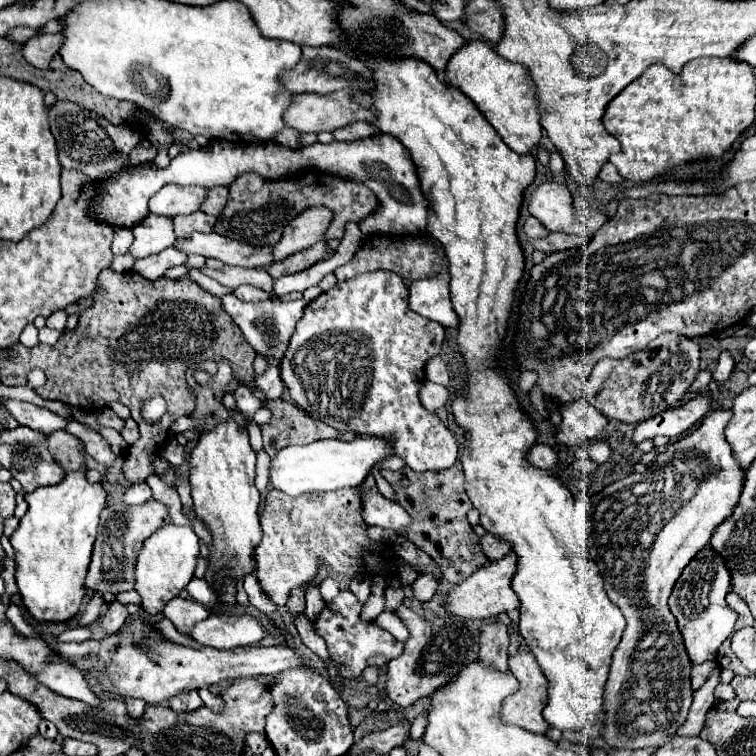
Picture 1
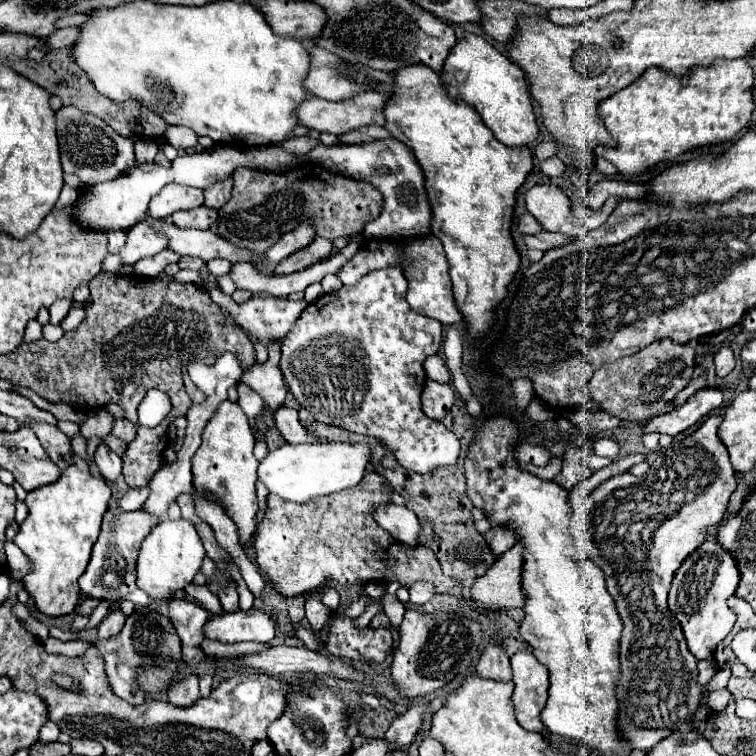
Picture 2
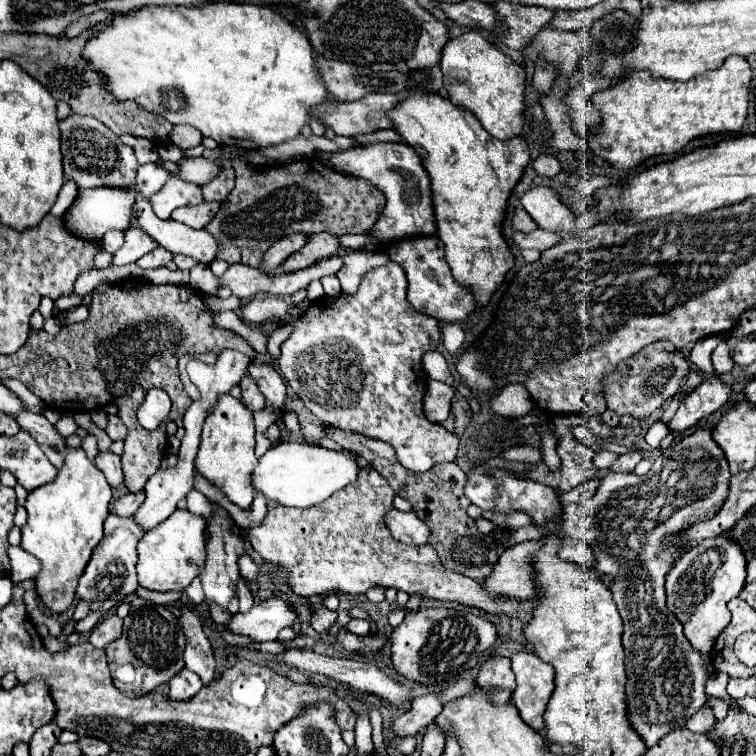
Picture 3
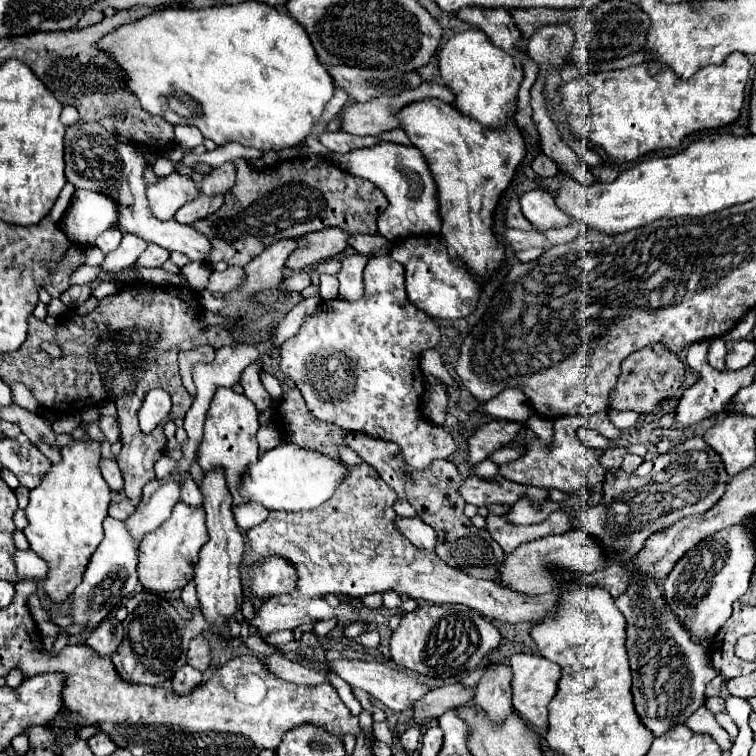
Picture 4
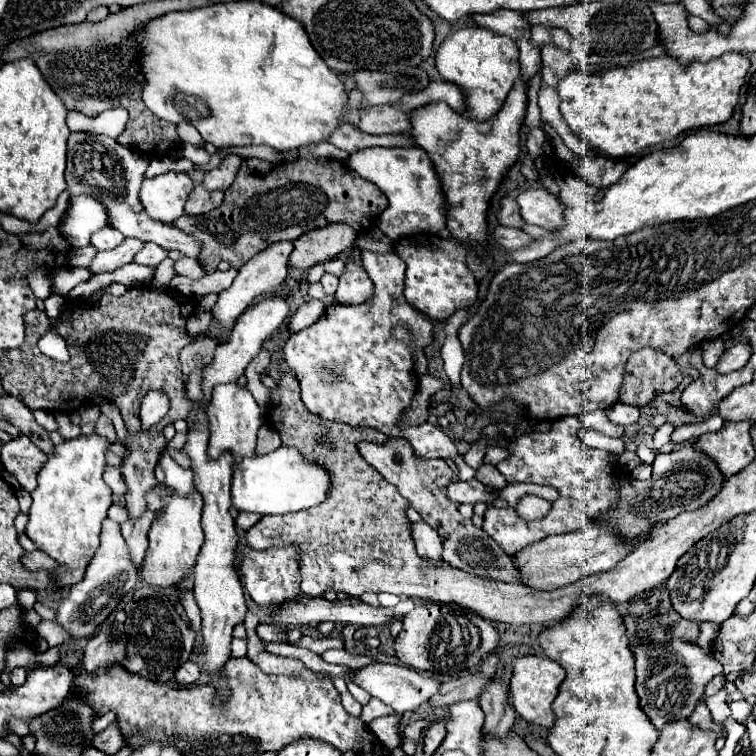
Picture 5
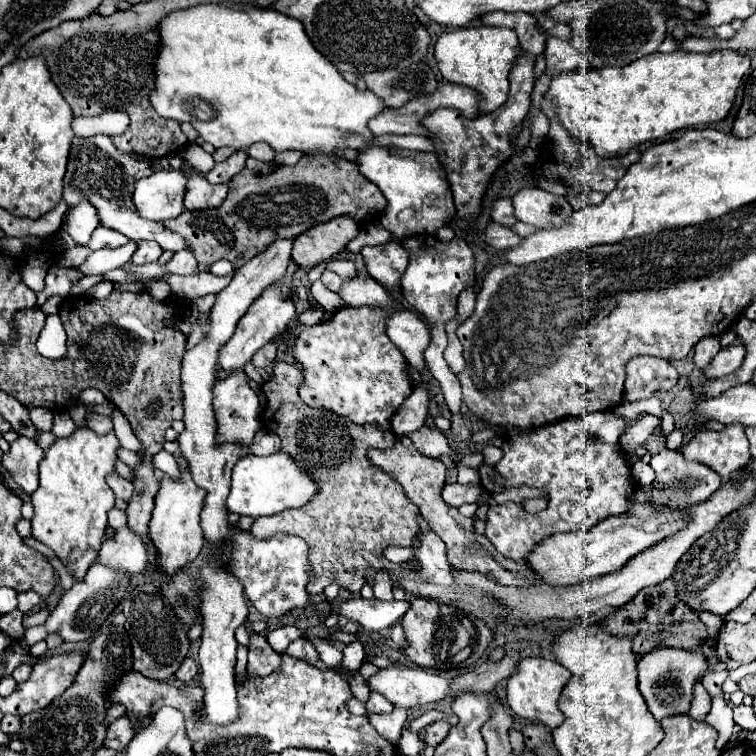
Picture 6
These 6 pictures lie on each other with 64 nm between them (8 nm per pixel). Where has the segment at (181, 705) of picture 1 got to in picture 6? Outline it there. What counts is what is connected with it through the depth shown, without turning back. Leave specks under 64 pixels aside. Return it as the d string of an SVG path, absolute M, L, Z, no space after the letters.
M186 658L186 660L182 662L182 666L178 668L178 672L176 672L176 678L182 680L182 682L190 682L190 680L196 678L196 674L198 674L196 662L194 662L192 658Z

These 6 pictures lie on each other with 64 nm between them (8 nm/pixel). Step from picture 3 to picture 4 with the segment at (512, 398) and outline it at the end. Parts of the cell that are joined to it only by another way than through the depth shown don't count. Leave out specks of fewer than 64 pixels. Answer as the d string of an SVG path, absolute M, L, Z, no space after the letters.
M506 388L498 396L486 402L486 412L496 418L506 418L506 420L528 420L532 416L532 406L528 404L528 398L524 396L522 390L518 388Z

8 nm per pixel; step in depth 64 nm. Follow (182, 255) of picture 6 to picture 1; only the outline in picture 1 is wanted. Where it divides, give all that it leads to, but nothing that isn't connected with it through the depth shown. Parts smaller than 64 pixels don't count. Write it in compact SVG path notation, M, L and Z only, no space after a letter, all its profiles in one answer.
M228 294L222 296L222 306L232 316L232 320L240 326L244 340L256 350L256 354L268 358L276 364L280 364L282 354L286 354L286 348L290 344L290 336L294 334L296 322L302 318L302 312L306 308L304 300L294 302L280 302L278 298L268 298L264 302L242 302L236 296Z

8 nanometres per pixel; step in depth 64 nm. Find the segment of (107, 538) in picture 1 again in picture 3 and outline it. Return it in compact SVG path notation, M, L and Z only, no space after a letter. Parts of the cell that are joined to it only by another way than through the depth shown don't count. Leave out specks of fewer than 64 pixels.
M110 514L104 522L104 538L98 542L98 546L92 552L92 558L80 576L76 594L90 602L92 612L100 612L102 618L108 614L110 608L118 606L126 596L134 594L138 588L136 580L136 544L144 536L144 530L134 524L134 518L122 518L116 514Z

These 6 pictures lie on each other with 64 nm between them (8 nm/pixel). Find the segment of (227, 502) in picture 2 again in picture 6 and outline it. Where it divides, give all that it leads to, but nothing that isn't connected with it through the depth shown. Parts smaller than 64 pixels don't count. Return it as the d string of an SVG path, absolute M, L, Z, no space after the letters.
M234 372L226 380L220 380L214 384L214 416L218 422L218 432L216 432L216 444L232 442L232 444L242 444L248 448L250 442L254 442L254 436L260 428L260 400L254 388L246 380L246 372Z

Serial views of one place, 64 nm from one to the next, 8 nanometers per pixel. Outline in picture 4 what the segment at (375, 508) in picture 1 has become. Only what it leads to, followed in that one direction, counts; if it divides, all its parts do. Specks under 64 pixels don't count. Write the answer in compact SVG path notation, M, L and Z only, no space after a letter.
M398 516L398 520L394 520L394 526L396 526L398 532L402 532L402 536L406 536L406 540L410 540L416 548L434 550L436 532L434 532L428 524L424 524L418 516L414 516L414 518Z

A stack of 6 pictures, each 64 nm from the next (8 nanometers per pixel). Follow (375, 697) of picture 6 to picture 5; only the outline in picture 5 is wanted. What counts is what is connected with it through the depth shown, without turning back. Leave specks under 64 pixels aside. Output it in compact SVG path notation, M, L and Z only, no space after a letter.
M372 698L372 700L362 708L360 718L362 718L364 724L370 724L374 718L378 718L378 716L386 716L386 714L392 714L392 708L388 708L386 704L378 702L376 698Z

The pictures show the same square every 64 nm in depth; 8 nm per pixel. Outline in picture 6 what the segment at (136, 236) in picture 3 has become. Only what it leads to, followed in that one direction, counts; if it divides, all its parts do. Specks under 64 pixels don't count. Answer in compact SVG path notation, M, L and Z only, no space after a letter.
M128 242L124 244L122 248L116 248L116 250L96 250L90 254L90 258L80 266L80 270L86 274L86 276L100 276L100 274L106 274L114 268L120 268L124 266L126 262L130 262L132 254L136 252L136 242Z

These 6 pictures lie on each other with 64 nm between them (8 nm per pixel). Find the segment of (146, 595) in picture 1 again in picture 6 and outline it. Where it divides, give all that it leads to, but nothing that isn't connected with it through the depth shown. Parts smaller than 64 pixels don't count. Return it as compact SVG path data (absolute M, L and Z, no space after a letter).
M182 470L182 478L178 482L170 480L168 476L162 478L160 490L156 494L156 506L152 512L152 520L148 526L148 536L158 548L158 568L162 572L180 572L186 564L190 564L202 550L204 546L204 536L200 528L200 512L202 512L202 502L204 502L206 492L198 488L190 476L190 470Z

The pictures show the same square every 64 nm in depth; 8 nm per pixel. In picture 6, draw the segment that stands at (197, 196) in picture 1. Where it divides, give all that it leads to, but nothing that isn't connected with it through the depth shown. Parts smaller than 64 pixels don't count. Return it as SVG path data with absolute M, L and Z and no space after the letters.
M162 170L136 182L134 204L142 218L164 222L184 212L186 176L182 170Z

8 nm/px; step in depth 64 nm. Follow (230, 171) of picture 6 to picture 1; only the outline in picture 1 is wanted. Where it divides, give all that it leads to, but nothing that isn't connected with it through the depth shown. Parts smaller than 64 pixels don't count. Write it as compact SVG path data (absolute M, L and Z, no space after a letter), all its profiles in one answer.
M224 186L210 188L210 194L208 194L208 198L200 210L210 214L210 216L220 216L220 212L226 206L226 198L228 198L228 188L224 188Z

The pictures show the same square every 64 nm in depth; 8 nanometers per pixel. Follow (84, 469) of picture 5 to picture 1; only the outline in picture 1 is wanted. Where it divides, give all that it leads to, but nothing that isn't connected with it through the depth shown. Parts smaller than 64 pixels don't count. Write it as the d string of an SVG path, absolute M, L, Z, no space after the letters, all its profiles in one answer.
M68 472L60 484L38 488L26 494L24 500L28 502L28 510L20 518L18 530L10 536L10 544L16 552L16 584L22 596L22 606L36 622L66 622L78 614L82 598L86 596L84 580L100 512L106 506L106 492L102 484L90 484L82 472Z

